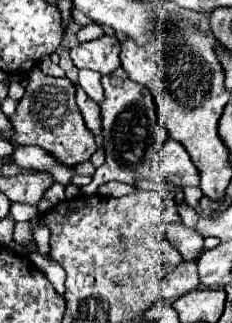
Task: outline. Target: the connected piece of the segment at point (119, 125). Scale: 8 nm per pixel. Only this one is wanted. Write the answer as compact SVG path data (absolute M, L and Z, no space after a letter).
M124 68L114 70L102 78L106 100L102 102L102 140L106 148L106 162L96 170L92 182L82 188L82 194L96 194L98 188L110 180L134 184L138 178L150 178L150 162L168 138L164 124L158 120L156 104L146 86L130 80Z

